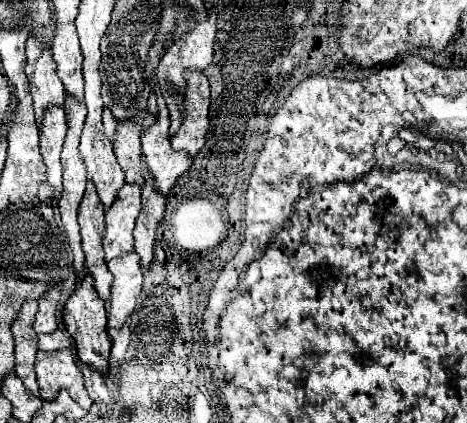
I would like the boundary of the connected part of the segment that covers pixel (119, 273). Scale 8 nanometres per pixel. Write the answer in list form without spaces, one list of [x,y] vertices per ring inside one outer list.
[[[128,252],[108,262],[108,270],[114,276],[112,298],[108,312],[108,328],[122,328],[126,318],[134,312],[136,298],[142,290],[142,270],[136,252]]]

